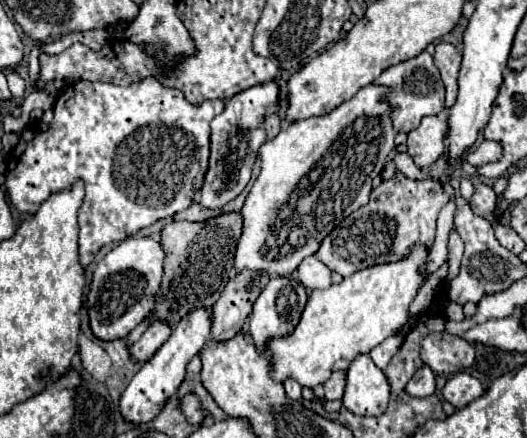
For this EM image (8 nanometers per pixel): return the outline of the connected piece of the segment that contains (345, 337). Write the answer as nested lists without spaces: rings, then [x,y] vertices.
[[[413,244],[405,260],[363,268],[341,284],[331,284],[325,290],[313,290],[305,312],[293,334],[281,340],[271,340],[271,376],[277,382],[295,378],[301,386],[315,388],[333,372],[349,368],[359,354],[369,354],[385,338],[395,336],[409,320],[409,306],[417,296],[427,272],[419,272],[429,260],[429,248]]]

